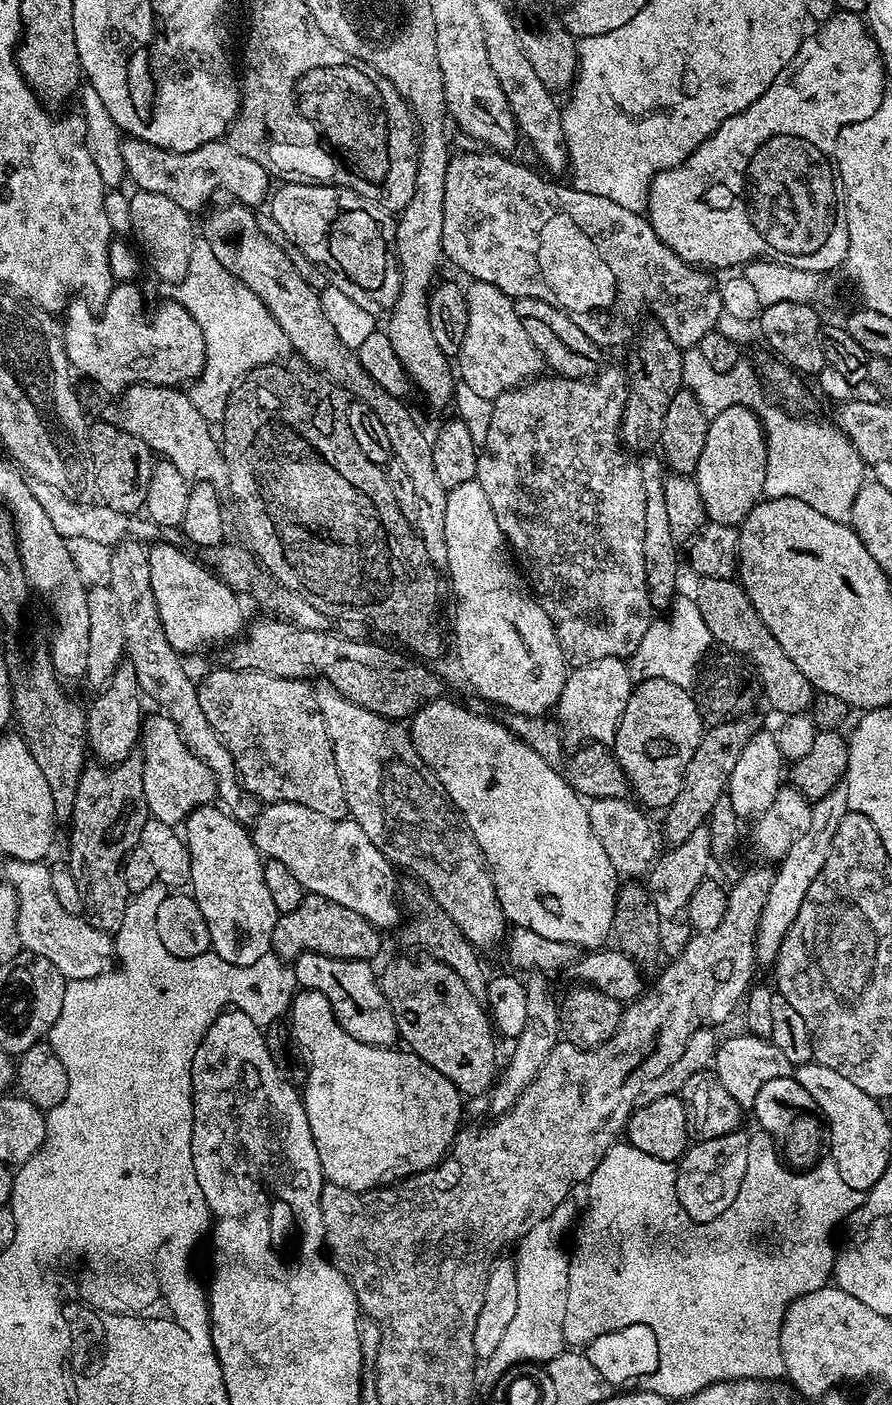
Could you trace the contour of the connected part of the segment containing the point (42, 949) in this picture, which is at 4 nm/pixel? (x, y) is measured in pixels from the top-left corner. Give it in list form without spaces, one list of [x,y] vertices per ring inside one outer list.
[[[38,860],[7,861],[3,879],[18,894],[18,934],[27,951],[50,958],[64,975],[65,981],[85,980],[109,971],[114,960],[114,940],[111,935],[88,924],[83,915],[75,916],[66,910],[54,895],[50,886],[51,867]]]

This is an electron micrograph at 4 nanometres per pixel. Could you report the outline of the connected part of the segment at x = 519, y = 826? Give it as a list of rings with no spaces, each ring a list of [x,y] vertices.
[[[447,698],[432,700],[428,704],[423,704],[417,710],[415,716],[411,717],[410,735],[422,762],[426,762],[426,766],[430,766],[430,770],[436,775],[438,782],[442,782],[442,786],[451,798],[453,806],[464,817],[466,826],[470,826],[470,830],[486,858],[488,871],[492,873],[496,896],[500,899],[505,921],[517,928],[534,930],[534,934],[542,934],[542,938],[554,938],[554,942],[574,944],[580,950],[599,949],[607,941],[604,939],[607,936],[609,938],[613,931],[612,923],[614,922],[615,900],[618,891],[618,874],[614,870],[610,858],[606,858],[606,850],[602,850],[602,842],[598,842],[598,838],[594,838],[594,830],[590,826],[585,801],[580,793],[572,789],[565,773],[563,771],[555,772],[557,769],[548,764],[546,758],[542,758],[534,750],[530,750],[530,746],[526,746],[526,742],[518,739],[508,729],[507,723],[500,721],[499,724],[498,721],[491,720],[490,717],[483,716],[480,712],[471,712],[470,709],[463,708],[462,705],[455,704],[454,701],[447,700]]]

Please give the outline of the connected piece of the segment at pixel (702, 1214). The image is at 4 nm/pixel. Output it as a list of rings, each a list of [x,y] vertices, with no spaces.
[[[737,1130],[720,1138],[695,1141],[681,1156],[677,1165],[677,1188],[683,1209],[693,1223],[714,1221],[730,1208],[741,1189],[746,1174],[749,1135]]]

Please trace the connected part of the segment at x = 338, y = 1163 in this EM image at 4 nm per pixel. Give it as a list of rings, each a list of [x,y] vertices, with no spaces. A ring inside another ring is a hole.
[[[300,988],[296,995],[292,997],[292,1006],[290,1009],[290,1027],[292,1037],[300,1043],[300,1049],[304,1052],[304,1059],[308,1062],[308,1081],[302,1086],[302,1099],[306,1118],[310,1122],[310,1134],[314,1134],[314,1146],[318,1146],[318,1162],[324,1171],[324,1179],[327,1183],[334,1186],[342,1186],[346,1190],[355,1192],[369,1192],[372,1188],[387,1186],[396,1183],[397,1180],[403,1180],[405,1176],[413,1176],[422,1170],[432,1168],[435,1164],[447,1157],[453,1140],[456,1139],[456,1133],[462,1127],[460,1121],[460,1112],[462,1116],[462,1094],[434,1066],[430,1066],[422,1058],[418,1058],[414,1053],[401,1050],[399,1047],[379,1048],[366,1042],[358,1042],[358,1038],[350,1038],[342,1026],[334,1018],[334,1010],[330,1010],[330,1002],[326,1002],[326,994],[322,994],[313,988]]]

